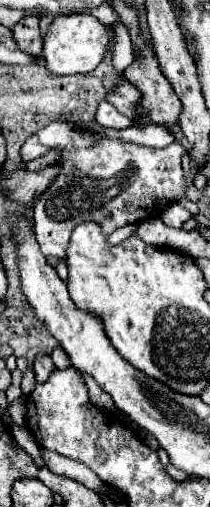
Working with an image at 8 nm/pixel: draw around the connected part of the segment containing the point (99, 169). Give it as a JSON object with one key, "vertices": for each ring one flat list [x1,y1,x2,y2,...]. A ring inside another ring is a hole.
{"vertices":[[55,120,47,124,45,128,41,128,35,136,31,136,23,144,21,156,25,162,29,162,33,158,45,156,51,150,59,150,59,158,57,158,59,174,49,184,49,188,37,198,33,206,33,228,35,228,35,238,39,242,43,256,55,256,59,260,65,260,69,238,77,224,95,222,101,226,101,232,111,234,125,224,159,216,163,208,167,208,179,196,185,194,185,176,181,170,181,158,187,148,181,142,173,142,167,148,149,148,149,146,141,146,133,142,123,142,117,138,107,138,97,132,87,132,85,128,79,128,73,122]]}

